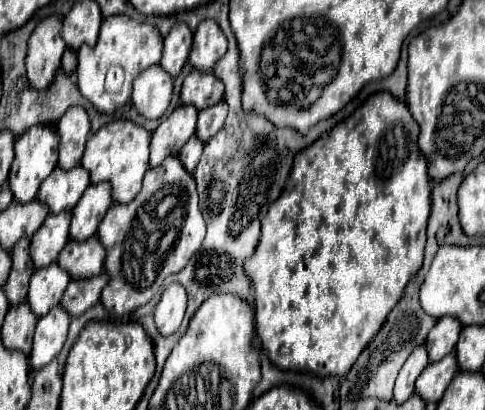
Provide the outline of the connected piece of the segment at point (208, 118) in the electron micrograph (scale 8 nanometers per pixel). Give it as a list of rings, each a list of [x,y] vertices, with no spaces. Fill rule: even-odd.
[[[223,100],[219,104],[215,104],[215,106],[203,108],[199,112],[199,118],[197,118],[197,130],[195,130],[195,134],[203,142],[207,142],[213,134],[217,134],[217,130],[221,130],[225,118],[227,118],[227,104]]]

